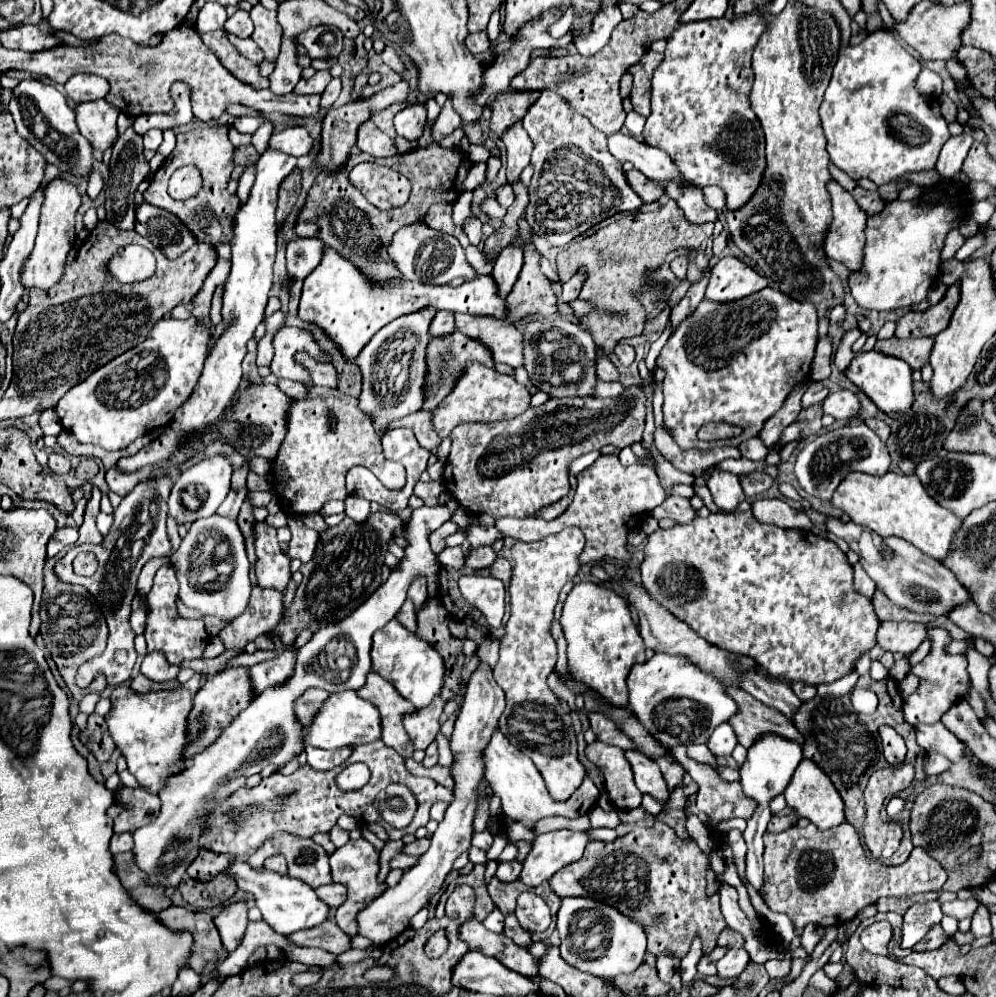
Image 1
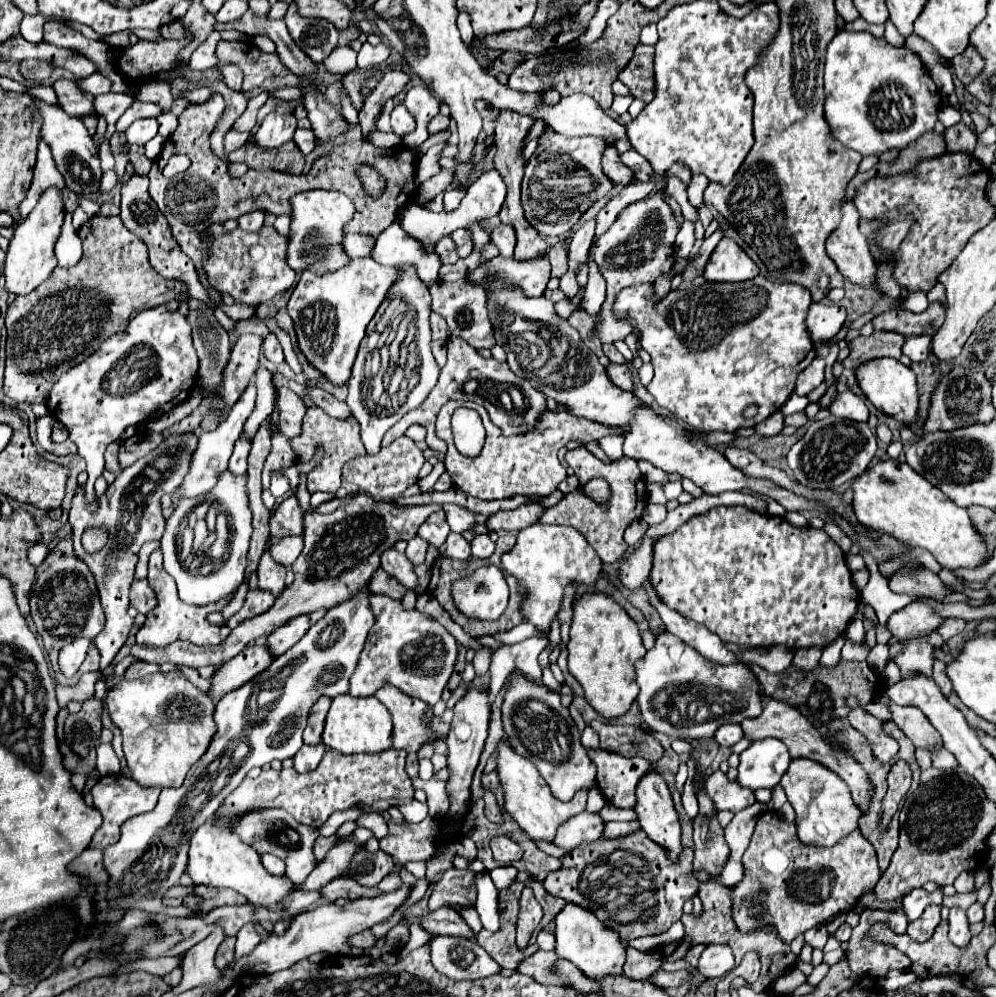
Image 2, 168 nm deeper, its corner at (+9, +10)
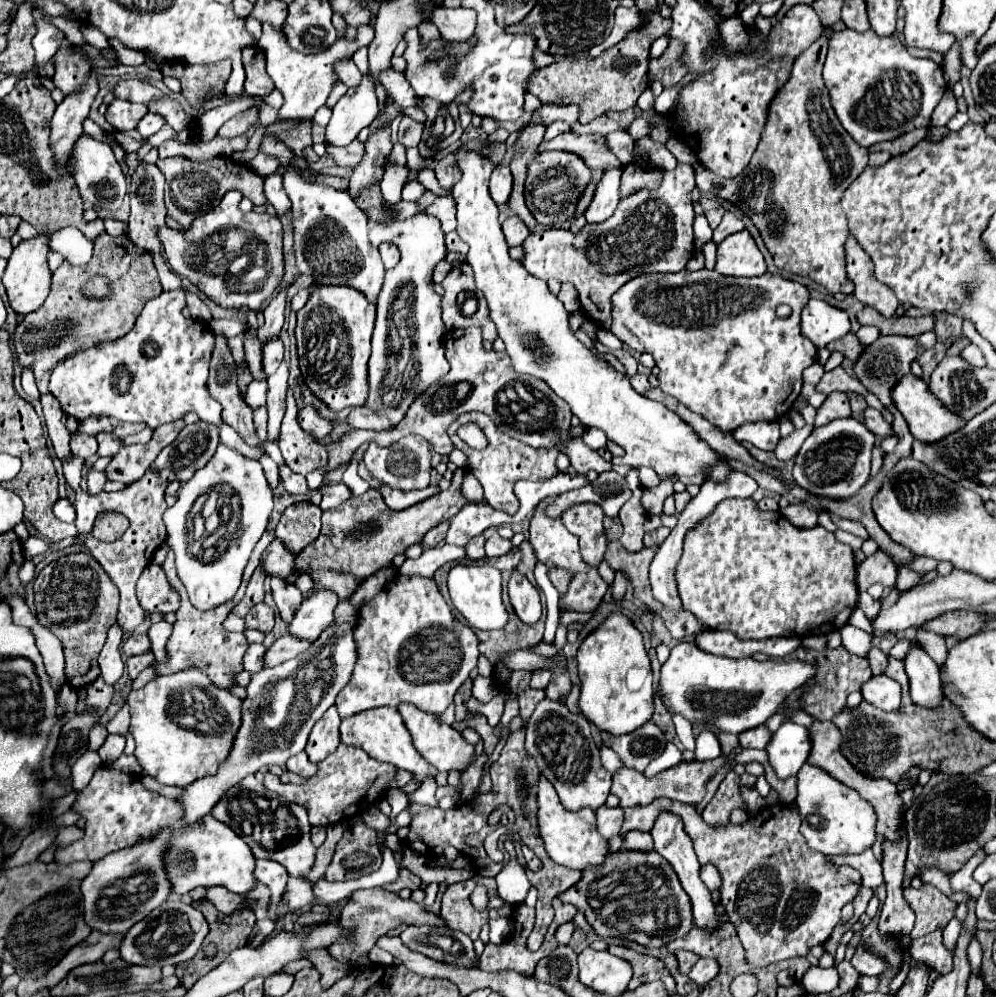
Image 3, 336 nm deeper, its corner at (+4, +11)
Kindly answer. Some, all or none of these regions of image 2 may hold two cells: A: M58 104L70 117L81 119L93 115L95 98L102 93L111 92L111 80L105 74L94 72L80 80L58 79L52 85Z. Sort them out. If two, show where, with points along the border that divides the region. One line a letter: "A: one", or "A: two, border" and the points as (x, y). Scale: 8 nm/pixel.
A: two, border (74, 81), (82, 90), (95, 96)

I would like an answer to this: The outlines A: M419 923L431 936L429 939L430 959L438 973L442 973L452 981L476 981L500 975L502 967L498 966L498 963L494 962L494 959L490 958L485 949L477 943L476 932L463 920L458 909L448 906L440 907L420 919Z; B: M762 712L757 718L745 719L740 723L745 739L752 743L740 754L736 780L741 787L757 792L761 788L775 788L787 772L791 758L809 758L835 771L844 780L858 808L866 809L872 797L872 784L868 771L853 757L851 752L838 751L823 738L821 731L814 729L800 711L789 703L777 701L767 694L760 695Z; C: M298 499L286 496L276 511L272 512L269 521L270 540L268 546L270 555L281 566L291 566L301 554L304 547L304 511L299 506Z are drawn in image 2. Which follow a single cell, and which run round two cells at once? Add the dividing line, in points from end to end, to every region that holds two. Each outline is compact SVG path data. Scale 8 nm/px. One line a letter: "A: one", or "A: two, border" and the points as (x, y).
A: two, border (431, 936), (448, 934), (450, 936), (463, 936), (475, 940)
B: two, border (752, 741), (765, 736), (775, 736), (786, 746), (788, 753), (792, 757)
C: two, border (301, 535), (293, 534), (270, 537)

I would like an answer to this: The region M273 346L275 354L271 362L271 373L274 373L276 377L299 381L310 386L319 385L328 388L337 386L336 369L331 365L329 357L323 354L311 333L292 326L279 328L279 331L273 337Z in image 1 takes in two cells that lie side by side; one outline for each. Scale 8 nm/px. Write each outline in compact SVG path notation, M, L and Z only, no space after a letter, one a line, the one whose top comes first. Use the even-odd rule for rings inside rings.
M292 326L279 328L279 331L273 337L273 346L275 354L271 362L271 373L274 373L278 378L310 385L308 371L294 361L296 353L299 353L299 351L308 352L320 363L330 363L329 357L323 354L312 334L300 328Z
M299 351L294 357L298 365L304 367L310 376L310 386L326 386L335 388L337 386L337 372L331 363L320 363L314 356L306 351Z

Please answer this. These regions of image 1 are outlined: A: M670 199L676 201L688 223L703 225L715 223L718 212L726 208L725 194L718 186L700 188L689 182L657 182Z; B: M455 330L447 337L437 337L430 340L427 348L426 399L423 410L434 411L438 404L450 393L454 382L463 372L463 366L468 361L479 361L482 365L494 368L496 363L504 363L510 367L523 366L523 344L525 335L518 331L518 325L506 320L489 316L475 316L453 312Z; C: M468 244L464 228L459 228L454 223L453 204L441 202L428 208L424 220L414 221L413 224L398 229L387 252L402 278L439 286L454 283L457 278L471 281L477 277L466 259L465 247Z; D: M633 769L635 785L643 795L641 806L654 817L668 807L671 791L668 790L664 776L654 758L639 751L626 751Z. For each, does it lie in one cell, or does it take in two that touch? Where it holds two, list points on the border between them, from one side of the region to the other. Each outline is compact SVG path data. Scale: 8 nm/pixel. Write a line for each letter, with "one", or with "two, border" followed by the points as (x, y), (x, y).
A: two, border (703, 188), (703, 199), (717, 213)
B: two, border (455, 330), (471, 339), (477, 340), (486, 349), (490, 358), (495, 363)
C: two, border (421, 221), (431, 228), (451, 234), (464, 248)
D: two, border (643, 795), (649, 794), (655, 798), (663, 809)

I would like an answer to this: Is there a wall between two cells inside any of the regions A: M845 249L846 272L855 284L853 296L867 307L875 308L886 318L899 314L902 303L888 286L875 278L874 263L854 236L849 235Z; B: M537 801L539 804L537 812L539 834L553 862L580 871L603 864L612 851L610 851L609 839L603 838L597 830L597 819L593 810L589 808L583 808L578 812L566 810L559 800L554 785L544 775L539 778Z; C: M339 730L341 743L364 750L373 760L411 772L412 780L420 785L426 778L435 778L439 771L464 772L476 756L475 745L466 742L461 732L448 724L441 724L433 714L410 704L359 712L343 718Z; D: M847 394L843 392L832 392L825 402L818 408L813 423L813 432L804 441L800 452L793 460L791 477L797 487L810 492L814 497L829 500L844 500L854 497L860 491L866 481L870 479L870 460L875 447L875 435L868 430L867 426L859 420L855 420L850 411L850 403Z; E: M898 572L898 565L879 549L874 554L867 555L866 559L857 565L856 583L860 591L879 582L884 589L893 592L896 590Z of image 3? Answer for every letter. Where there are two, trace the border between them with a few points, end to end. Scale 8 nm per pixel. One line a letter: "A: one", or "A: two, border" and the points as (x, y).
A: one
B: one
C: two, border (397, 708), (403, 724), (413, 741), (412, 744), (423, 757), (439, 770)
D: two, border (850, 417), (836, 418), (813, 428)
E: one

